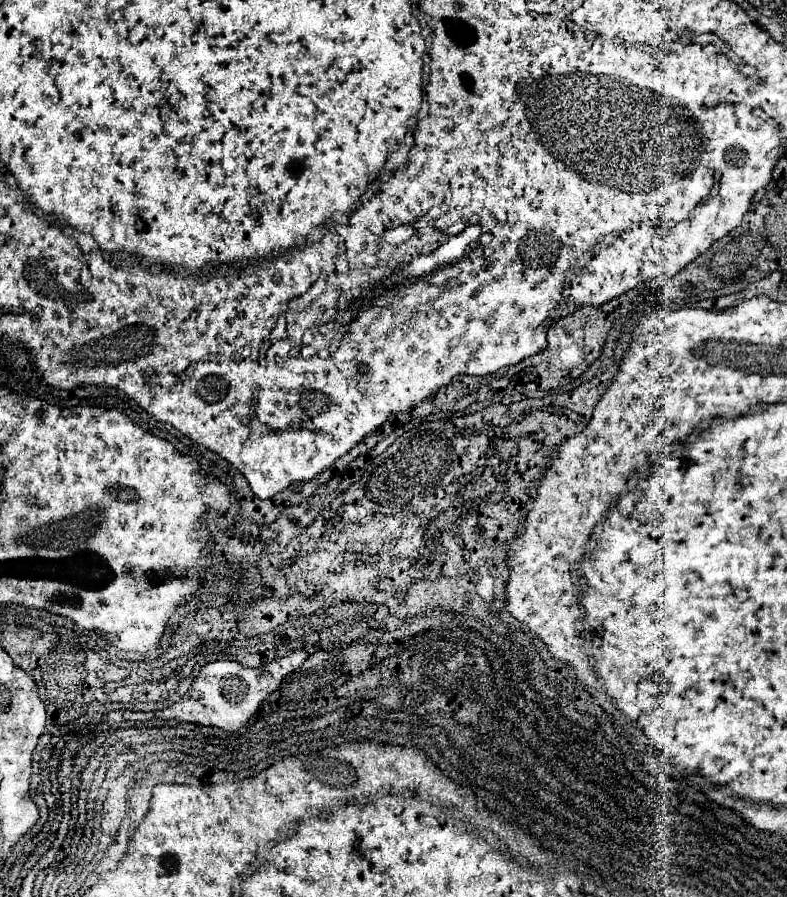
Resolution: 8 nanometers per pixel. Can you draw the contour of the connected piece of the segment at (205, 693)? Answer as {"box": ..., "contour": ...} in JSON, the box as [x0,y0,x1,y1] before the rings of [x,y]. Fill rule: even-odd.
{"box":[122,659,282,733],"contour":[[[216,659],[216,661],[210,661],[204,667],[200,667],[200,673],[192,681],[190,689],[178,701],[174,701],[170,707],[156,713],[154,711],[124,710],[122,719],[144,722],[148,721],[148,717],[159,715],[160,719],[166,721],[188,721],[188,723],[218,727],[228,731],[228,733],[236,733],[258,711],[257,695],[258,697],[266,697],[266,695],[274,693],[276,687],[280,685],[280,681],[282,681],[280,659],[274,659],[274,661],[270,661],[270,663],[266,663],[264,667],[258,667],[258,669],[250,669],[250,667],[244,667],[240,663],[226,661],[226,659]]]}

